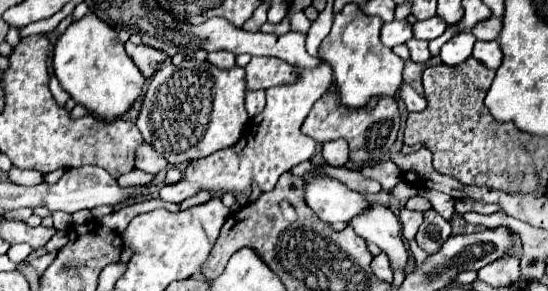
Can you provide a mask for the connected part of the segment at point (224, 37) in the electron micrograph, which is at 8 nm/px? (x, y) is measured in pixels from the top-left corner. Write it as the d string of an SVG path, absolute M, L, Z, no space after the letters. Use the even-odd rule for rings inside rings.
M212 17L200 25L188 25L184 23L184 31L192 37L202 39L202 45L206 45L208 51L230 51L234 55L238 53L248 53L248 55L270 55L270 57L278 57L290 65L298 65L298 67L316 67L320 63L320 59L310 57L304 49L304 33L298 31L288 31L286 35L274 35L274 33L248 33L242 29L236 29L228 19L224 17Z

